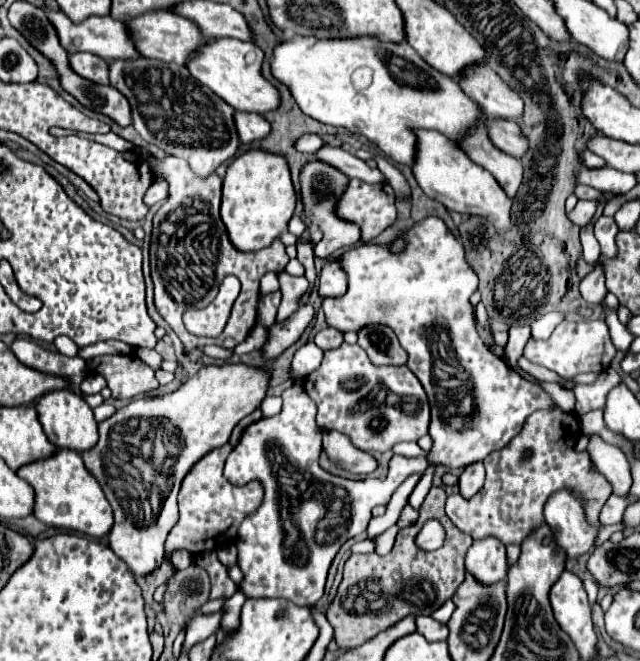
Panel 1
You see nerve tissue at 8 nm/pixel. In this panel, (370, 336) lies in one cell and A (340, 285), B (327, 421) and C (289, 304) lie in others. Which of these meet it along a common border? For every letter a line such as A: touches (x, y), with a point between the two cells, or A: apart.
A: apart
B: touches (373, 362)
C: apart

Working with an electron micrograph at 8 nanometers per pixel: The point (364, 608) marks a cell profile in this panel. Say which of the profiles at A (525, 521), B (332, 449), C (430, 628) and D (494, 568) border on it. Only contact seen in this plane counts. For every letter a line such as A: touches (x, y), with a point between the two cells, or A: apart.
A: touches (453, 522)
B: apart
C: touches (423, 615)
D: touches (466, 555)

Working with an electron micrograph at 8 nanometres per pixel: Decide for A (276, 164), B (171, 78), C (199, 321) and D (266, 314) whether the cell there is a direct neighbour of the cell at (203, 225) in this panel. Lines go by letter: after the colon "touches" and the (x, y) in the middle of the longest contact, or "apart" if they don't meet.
A: touches (226, 231)
B: touches (191, 168)
C: touches (209, 304)
D: touches (256, 308)

